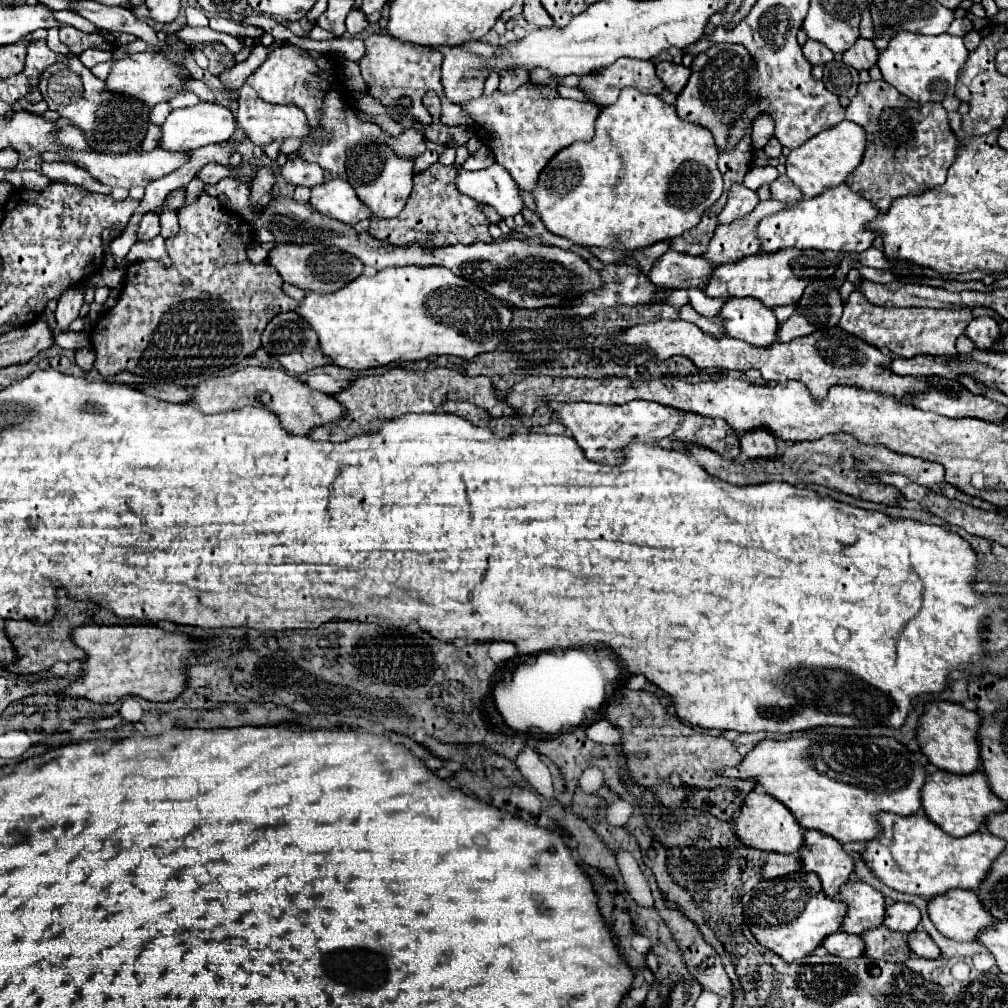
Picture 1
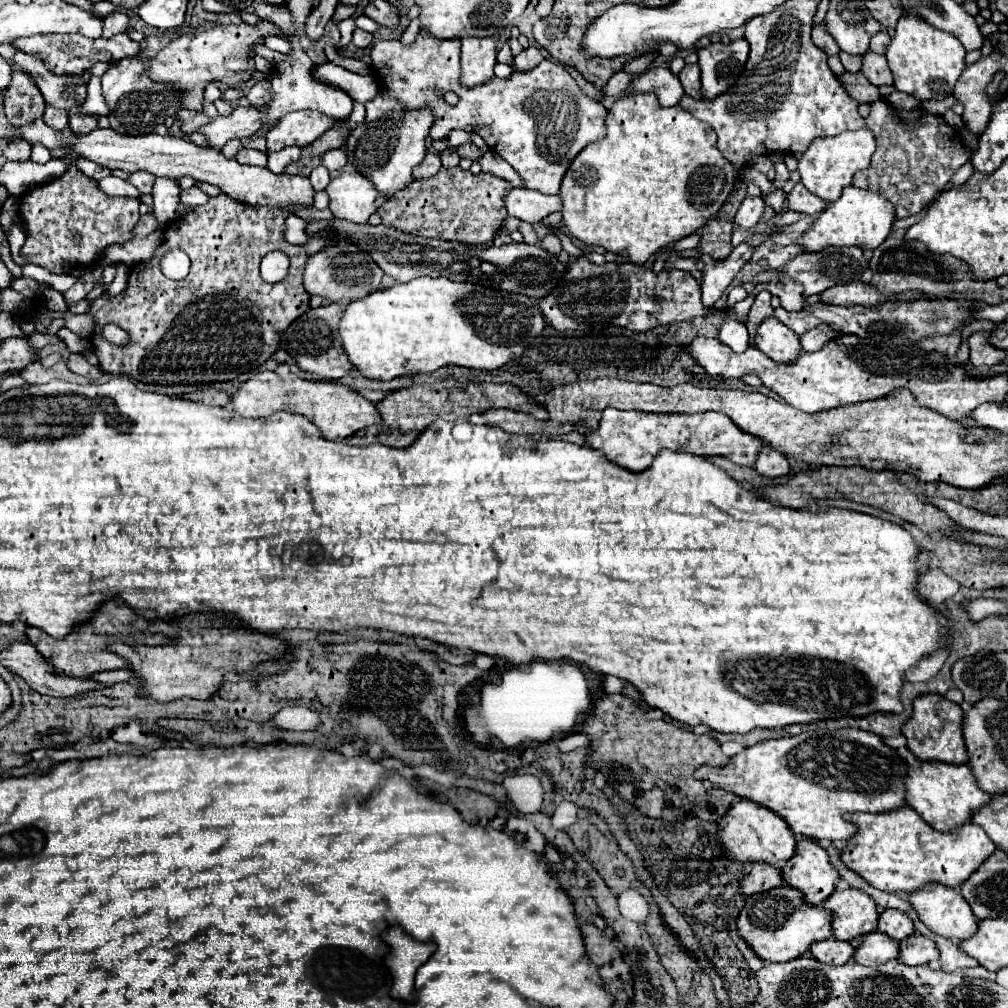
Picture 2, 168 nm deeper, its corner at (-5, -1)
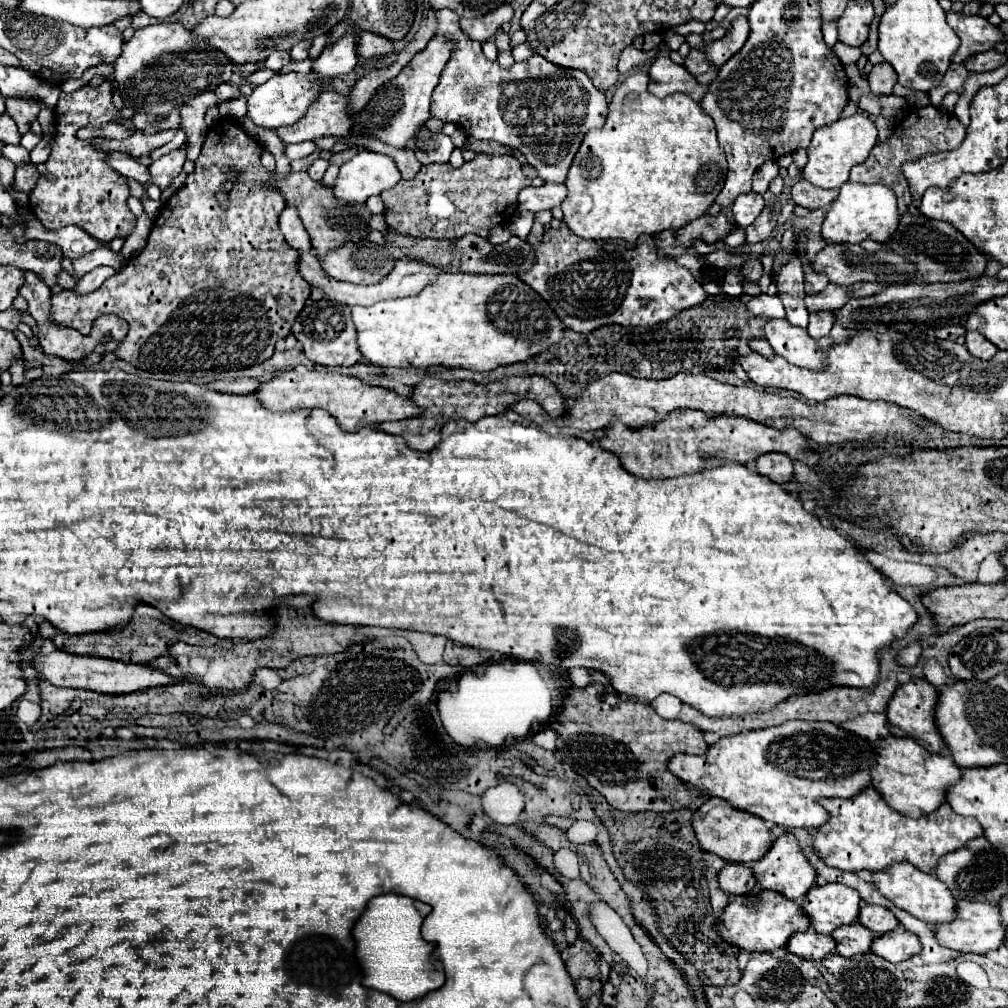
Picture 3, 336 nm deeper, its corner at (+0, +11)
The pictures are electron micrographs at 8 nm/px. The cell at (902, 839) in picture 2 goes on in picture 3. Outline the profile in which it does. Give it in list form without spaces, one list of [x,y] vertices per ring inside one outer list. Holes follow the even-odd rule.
[[[872,786],[852,798],[824,798],[820,804],[830,812],[830,820],[814,830],[816,852],[828,866],[848,872],[880,872],[896,862],[910,862],[922,872],[934,872],[940,858],[960,850],[968,840],[984,836],[976,818],[960,816],[948,804],[942,804],[928,816],[910,818],[892,810]]]

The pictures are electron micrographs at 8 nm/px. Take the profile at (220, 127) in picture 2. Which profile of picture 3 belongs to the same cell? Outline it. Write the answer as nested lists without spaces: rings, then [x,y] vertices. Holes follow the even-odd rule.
[[[288,72],[288,74],[276,74],[268,82],[260,84],[254,88],[254,92],[248,96],[248,118],[262,126],[262,128],[278,128],[278,126],[288,126],[298,120],[298,116],[304,116],[308,104],[316,100],[316,96],[324,90],[326,84],[316,84],[318,78],[324,78],[320,74],[298,74],[298,72]]]

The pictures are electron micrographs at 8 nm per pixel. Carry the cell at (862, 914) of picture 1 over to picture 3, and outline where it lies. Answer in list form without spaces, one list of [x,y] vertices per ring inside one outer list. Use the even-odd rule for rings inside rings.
[[[846,884],[814,886],[798,902],[812,918],[812,926],[820,934],[832,934],[838,926],[852,924],[860,914],[860,894]]]

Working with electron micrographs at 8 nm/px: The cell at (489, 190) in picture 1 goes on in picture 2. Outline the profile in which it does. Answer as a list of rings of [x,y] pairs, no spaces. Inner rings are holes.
[[[513,188],[507,198],[507,212],[523,222],[541,222],[545,216],[561,210],[559,196],[547,196],[529,188]]]

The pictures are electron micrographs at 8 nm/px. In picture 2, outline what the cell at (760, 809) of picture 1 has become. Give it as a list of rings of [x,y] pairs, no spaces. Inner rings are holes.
[[[739,800],[735,802],[725,816],[717,822],[719,826],[719,840],[723,846],[725,856],[737,862],[765,862],[771,866],[779,866],[779,862],[787,862],[795,852],[795,838],[793,832],[787,828],[787,822],[781,820],[771,810],[751,802]]]

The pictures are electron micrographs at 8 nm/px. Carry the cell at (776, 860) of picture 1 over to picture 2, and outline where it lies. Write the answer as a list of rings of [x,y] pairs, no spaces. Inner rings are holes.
[[[755,862],[755,864],[751,864],[747,876],[743,876],[743,880],[739,884],[739,892],[743,896],[751,896],[751,894],[759,894],[759,892],[767,892],[771,888],[777,888],[781,884],[783,884],[783,878],[781,878],[779,868]]]

